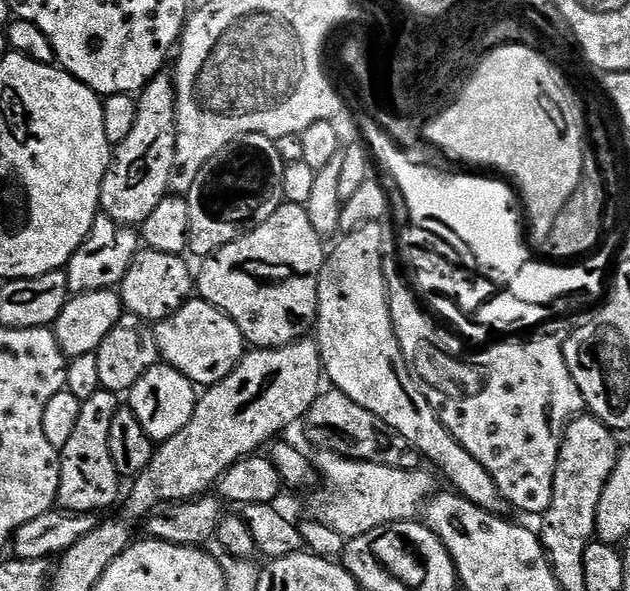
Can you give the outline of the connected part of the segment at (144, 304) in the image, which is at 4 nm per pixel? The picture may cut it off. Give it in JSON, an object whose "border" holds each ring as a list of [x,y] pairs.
{"border":[[[140,249],[133,264],[129,264],[129,272],[125,272],[117,287],[124,311],[152,324],[173,317],[193,294],[193,270],[187,267],[187,260],[178,254]]]}

